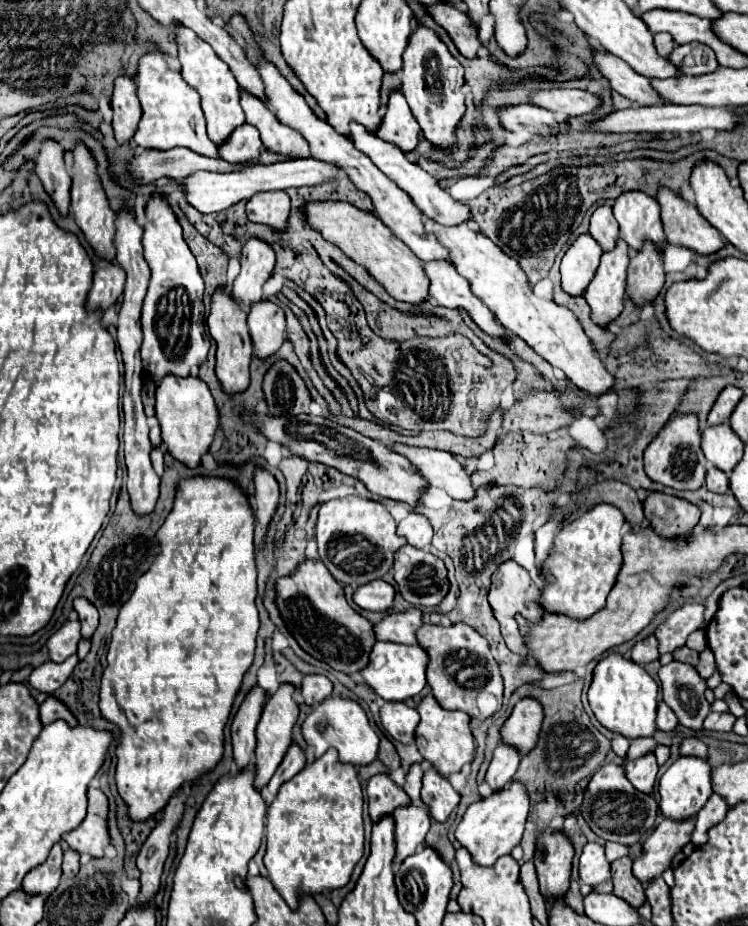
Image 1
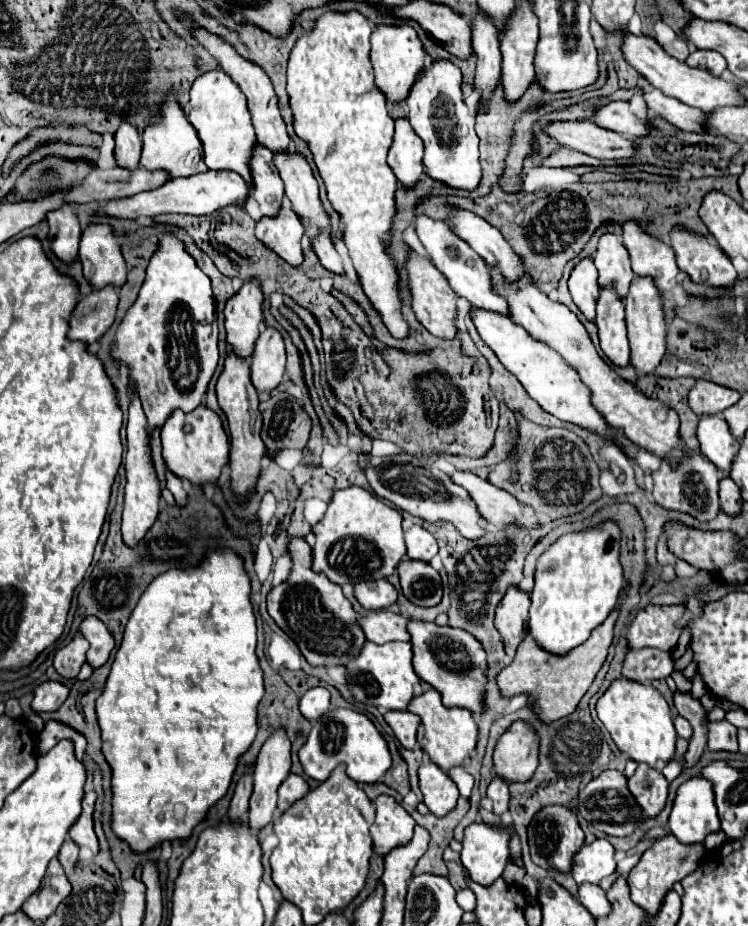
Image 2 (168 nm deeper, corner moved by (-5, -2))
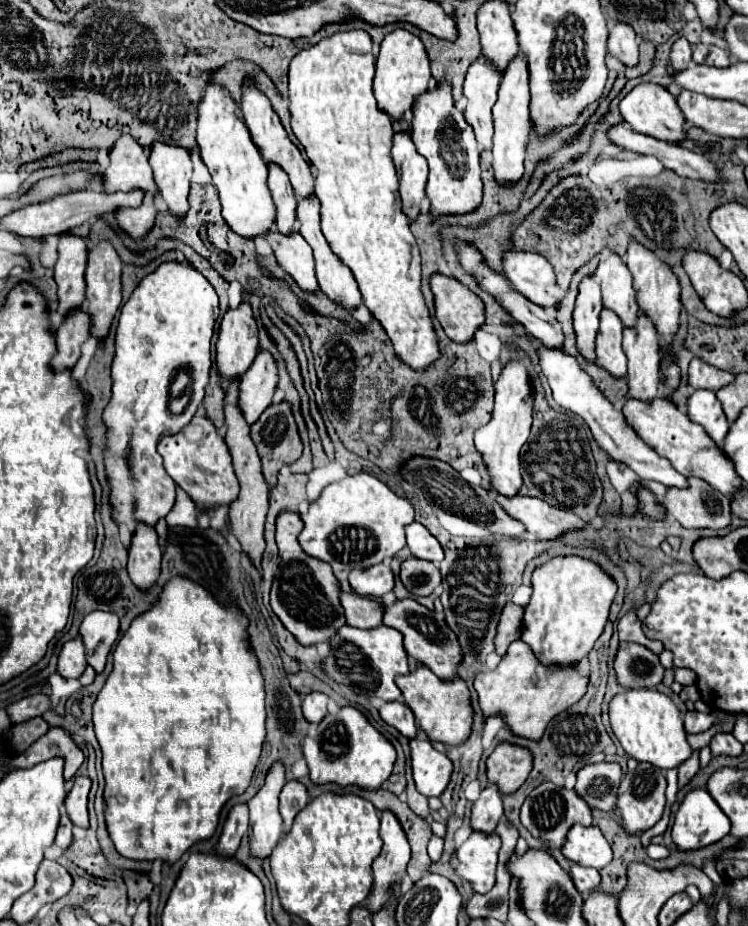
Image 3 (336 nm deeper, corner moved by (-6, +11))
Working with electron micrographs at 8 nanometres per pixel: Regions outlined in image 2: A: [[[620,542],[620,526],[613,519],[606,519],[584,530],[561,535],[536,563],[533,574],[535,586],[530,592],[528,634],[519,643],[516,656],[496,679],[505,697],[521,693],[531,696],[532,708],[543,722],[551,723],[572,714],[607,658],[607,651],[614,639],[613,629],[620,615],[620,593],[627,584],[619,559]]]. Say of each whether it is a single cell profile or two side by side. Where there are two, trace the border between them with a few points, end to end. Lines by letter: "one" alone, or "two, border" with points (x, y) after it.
A: two, border (618, 604), (580, 644), (561, 653), (548, 651), (528, 633)

